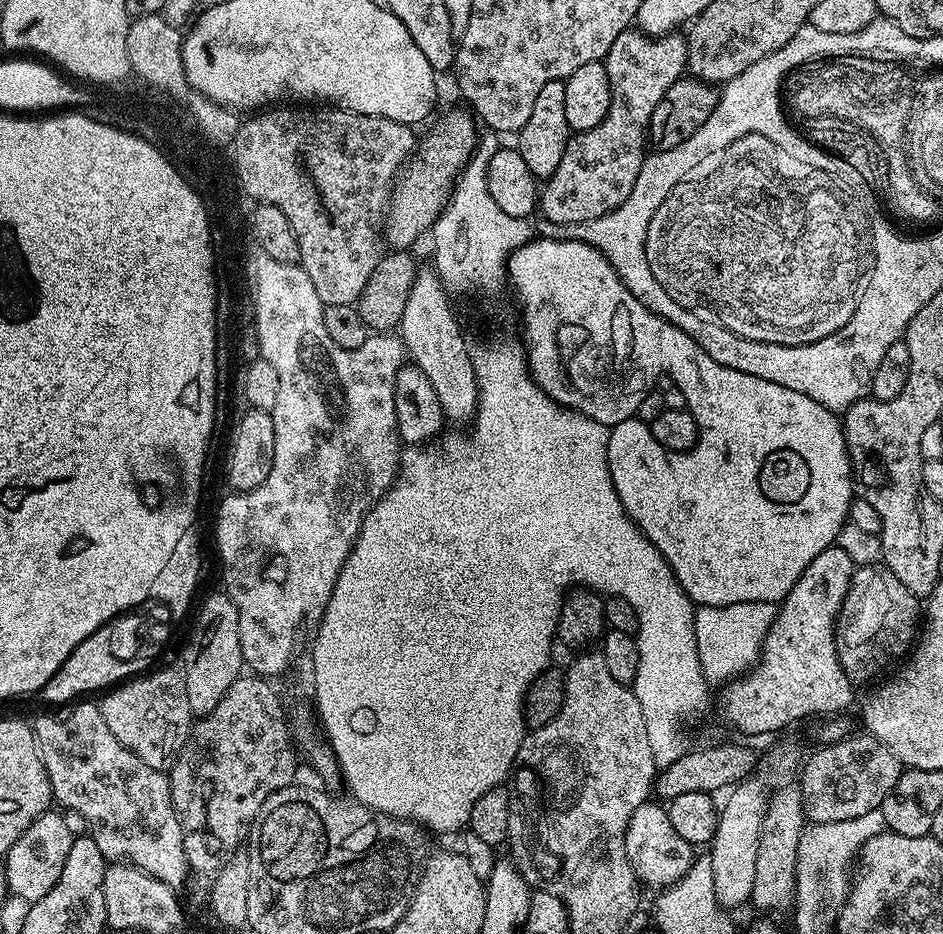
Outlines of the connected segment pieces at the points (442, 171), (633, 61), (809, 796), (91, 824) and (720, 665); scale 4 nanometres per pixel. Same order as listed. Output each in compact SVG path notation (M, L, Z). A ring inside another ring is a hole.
M463 107L456 108L449 116L444 116L425 136L421 135L418 140L418 147L414 155L400 169L392 186L392 194L388 197L388 210L382 225L382 240L385 240L392 250L408 250L412 243L420 235L427 233L436 225L436 219L444 212L449 198L452 196L452 189L456 187L456 180L464 169L469 158L471 158L478 147L478 120L471 111Z
M629 30L614 38L614 46L610 46L603 61L606 74L610 78L610 110L606 110L606 118L585 132L569 135L568 145L562 154L562 162L558 162L558 170L547 177L545 186L538 196L538 206L543 212L544 220L555 224L585 224L594 218L602 218L602 214L610 214L626 198L630 198L630 190L634 190L634 181L638 178L638 170L642 170L642 162L646 155L646 133L648 123L654 114L654 106L662 102L666 90L674 86L674 82L685 75L688 66L688 41L680 34L665 36L649 36L647 32Z
M853 734L847 740L840 740L836 744L826 744L817 749L817 752L805 762L804 769L802 769L803 764L799 769L801 772L800 781L798 781L805 817L814 824L843 822L879 808L886 794L894 790L902 771L900 760L894 758L894 754L890 754L890 750L882 746L882 742L878 742L867 734Z
M76 702L67 709L65 716L40 716L34 720L36 744L44 759L46 774L52 783L52 799L61 809L77 811L85 819L87 835L102 850L105 861L132 864L146 870L154 878L166 882L171 888L179 889L180 883L190 876L184 835L174 802L170 794L170 782L164 772L154 770L142 762L110 731L102 719L99 703Z
M738 602L734 606L697 607L694 638L698 642L698 662L709 685L723 685L733 678L739 678L759 661L766 634L776 621L776 609L777 605L770 602Z

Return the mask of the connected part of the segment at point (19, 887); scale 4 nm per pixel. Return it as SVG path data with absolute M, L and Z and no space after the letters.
M59 811L43 812L37 820L14 842L14 846L3 857L2 866L6 870L8 891L18 898L33 901L42 898L42 894L50 894L54 890L54 882L62 878L62 866L66 866L66 854L70 854L70 846L74 836L63 822Z

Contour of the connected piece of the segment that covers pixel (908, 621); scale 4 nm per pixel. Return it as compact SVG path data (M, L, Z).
M868 564L865 568L857 567L852 574L852 581L848 587L846 598L840 607L840 617L836 620L836 649L838 658L842 662L842 670L852 679L853 685L860 686L867 680L875 681L880 671L887 664L892 664L896 659L907 657L914 641L918 636L918 621L922 616L922 604L918 597L894 574L889 568Z

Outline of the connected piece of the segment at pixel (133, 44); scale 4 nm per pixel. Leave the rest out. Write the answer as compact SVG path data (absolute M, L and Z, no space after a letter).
M145 14L133 19L128 25L126 34L126 54L131 71L136 70L147 76L148 80L169 87L169 91L177 92L181 99L190 100L191 105L200 116L200 122L208 136L216 139L221 146L231 145L235 141L242 120L233 109L219 104L196 88L190 88L186 78L186 70L182 62L182 32L174 24L168 24L160 14Z

